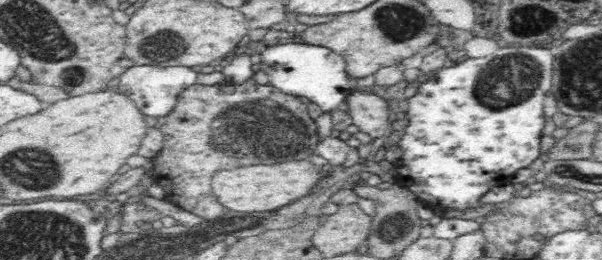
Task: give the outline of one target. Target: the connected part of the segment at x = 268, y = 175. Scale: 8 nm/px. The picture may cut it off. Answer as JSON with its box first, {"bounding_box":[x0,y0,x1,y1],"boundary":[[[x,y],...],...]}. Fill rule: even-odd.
{"bounding_box":[212,160,321,215],"boundary":[[[289,160],[272,165],[248,165],[234,169],[218,169],[212,173],[214,199],[233,213],[252,215],[254,212],[274,211],[310,193],[321,179],[320,168],[308,160]]]}

